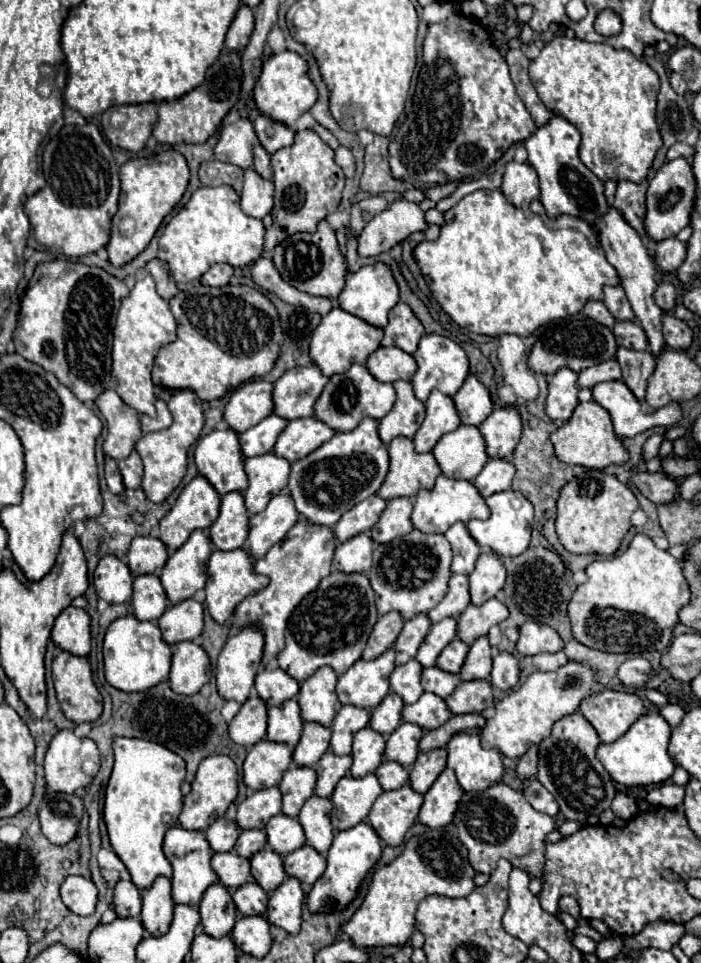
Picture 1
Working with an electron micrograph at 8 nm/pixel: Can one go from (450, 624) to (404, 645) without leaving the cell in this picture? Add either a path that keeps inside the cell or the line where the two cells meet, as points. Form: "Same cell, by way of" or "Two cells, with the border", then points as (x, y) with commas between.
Two cells, with the border (415, 657), (423, 640), (427, 637), (432, 624)

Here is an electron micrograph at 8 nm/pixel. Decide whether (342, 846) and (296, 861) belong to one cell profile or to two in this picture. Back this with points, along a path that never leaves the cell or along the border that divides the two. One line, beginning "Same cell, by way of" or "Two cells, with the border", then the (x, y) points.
Two cells, with the border (313, 885), (323, 875), (323, 872), (325, 872), (325, 870), (327, 869), (327, 859), (325, 854)

